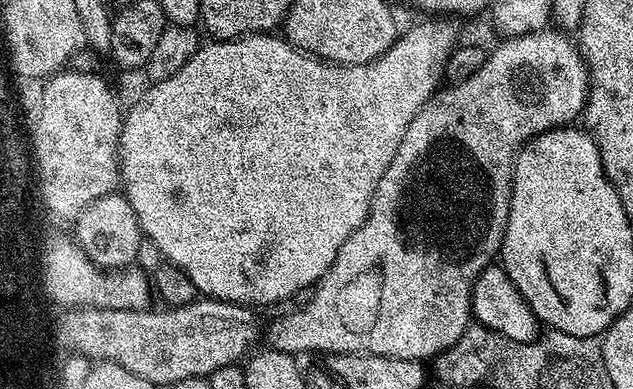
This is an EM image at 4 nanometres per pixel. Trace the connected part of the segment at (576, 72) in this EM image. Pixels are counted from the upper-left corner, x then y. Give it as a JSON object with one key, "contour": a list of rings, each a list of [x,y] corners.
{"contour":[[[551,27],[542,28],[534,32],[527,32],[521,36],[509,36],[501,39],[501,44],[493,52],[485,55],[482,67],[474,70],[470,78],[457,84],[448,84],[441,87],[424,103],[422,110],[410,122],[410,130],[402,138],[402,146],[398,146],[398,154],[394,154],[394,162],[386,166],[386,174],[378,182],[372,195],[372,205],[368,208],[368,216],[346,238],[342,250],[338,250],[336,261],[326,270],[326,274],[315,285],[314,298],[306,305],[297,307],[297,312],[276,320],[272,325],[267,325],[268,348],[277,348],[280,352],[324,352],[323,354],[343,354],[346,352],[362,352],[365,356],[389,356],[390,358],[406,358],[421,362],[431,361],[433,358],[445,353],[454,347],[458,338],[470,323],[472,316],[472,287],[482,274],[482,270],[497,259],[500,244],[504,240],[504,227],[508,221],[508,203],[512,197],[512,169],[516,163],[516,153],[534,136],[541,136],[552,128],[563,128],[571,125],[572,120],[581,115],[584,104],[588,101],[588,68],[575,39],[571,35]]]}

